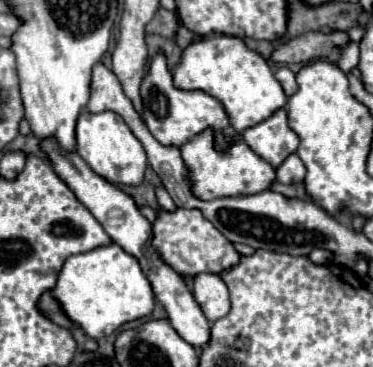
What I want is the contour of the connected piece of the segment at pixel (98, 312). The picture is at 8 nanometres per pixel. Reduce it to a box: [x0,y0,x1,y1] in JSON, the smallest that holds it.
[53,243,155,339]

